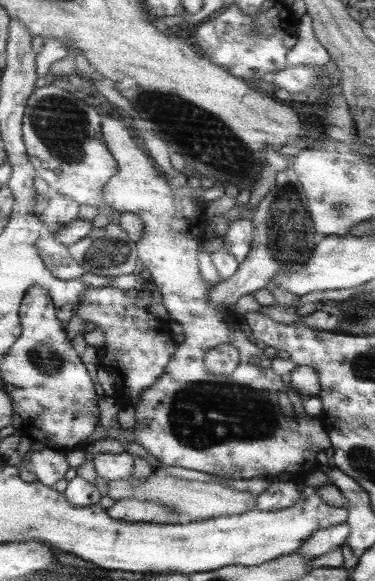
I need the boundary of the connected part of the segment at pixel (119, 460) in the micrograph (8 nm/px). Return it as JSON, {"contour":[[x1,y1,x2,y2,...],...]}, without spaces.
{"contour":[[103,452,94,457,94,467,99,477,107,482,121,481,131,477,135,471,135,458,128,452,111,454]]}

